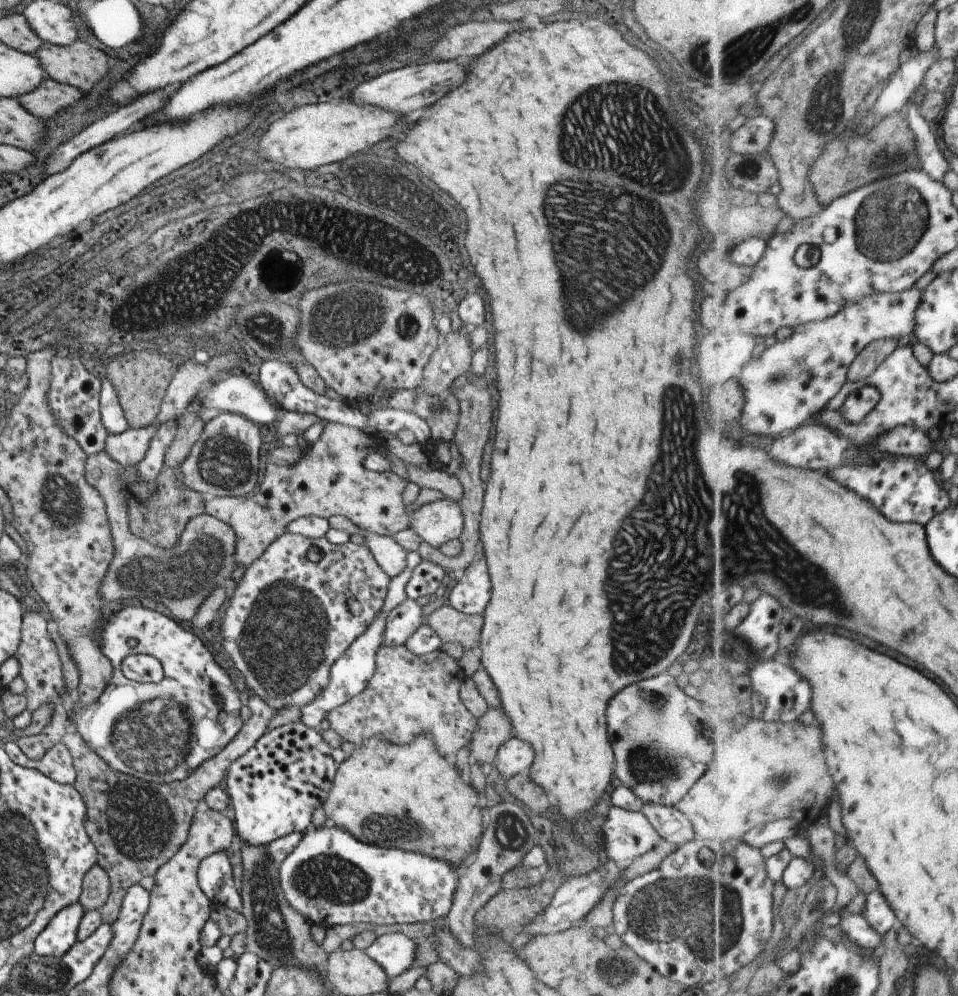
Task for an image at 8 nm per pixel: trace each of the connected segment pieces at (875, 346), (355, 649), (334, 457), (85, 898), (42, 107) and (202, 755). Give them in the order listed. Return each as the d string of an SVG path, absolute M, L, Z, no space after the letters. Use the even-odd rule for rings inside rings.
M882 339L870 344L854 361L849 370L849 380L859 382L870 378L899 346L898 339Z
M407 552L407 567L389 582L388 592L380 612L374 617L369 627L344 651L344 654L334 662L330 669L328 686L310 703L301 708L301 720L307 727L320 730L320 722L327 718L327 714L354 698L366 688L368 681L373 677L375 669L375 654L383 644L383 636L388 615L408 596L405 593L406 583L410 580L413 568L422 560L418 553Z
M330 423L320 438L304 452L299 462L290 466L267 464L263 482L254 496L243 497L205 497L206 514L225 522L233 528L236 535L233 559L235 568L248 568L281 534L287 532L287 526L297 518L316 515L327 519L334 515L345 516L363 531L379 535L394 536L397 532L410 528L411 517L408 516L402 499L406 484L392 471L376 472L363 468L365 456L382 447L379 438L368 438L368 434L355 429L346 429L338 423Z
M96 862L84 875L81 889L78 902L85 910L100 910L111 891L108 873Z
M47 76L36 90L18 96L17 99L30 114L48 121L54 118L60 110L78 102L81 95L82 91L79 88L59 83Z
M152 604L124 606L113 612L106 620L100 638L102 654L112 663L114 672L98 700L88 706L76 700L73 719L87 746L114 770L147 783L181 781L202 763L216 756L242 728L240 708L245 696L239 693L228 673L216 663L211 651L197 636L182 629L172 618L157 612ZM128 640L136 640L136 646L128 646ZM139 654L153 656L160 662L164 673L162 682L137 683L124 676L122 661L127 656Z

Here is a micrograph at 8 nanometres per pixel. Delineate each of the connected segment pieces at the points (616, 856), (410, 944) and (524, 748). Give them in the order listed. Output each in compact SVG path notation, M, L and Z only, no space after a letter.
M610 807L597 836L602 830L603 850L620 866L626 866L634 858L646 854L661 840L641 811L629 811L620 807Z
M402 933L376 937L365 952L380 964L390 979L412 968L417 960L416 942Z
M510 738L503 742L494 758L494 766L506 779L522 770L528 770L532 762L534 762L534 750L520 738Z

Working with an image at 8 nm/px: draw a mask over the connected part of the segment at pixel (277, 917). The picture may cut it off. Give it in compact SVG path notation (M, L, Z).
M242 844L242 892L243 908L241 913L247 922L246 953L254 953L280 967L302 967L309 969L324 978L327 952L322 946L312 940L308 922L298 911L295 911L284 898L280 888L278 869L276 864L265 852L268 845L255 847Z

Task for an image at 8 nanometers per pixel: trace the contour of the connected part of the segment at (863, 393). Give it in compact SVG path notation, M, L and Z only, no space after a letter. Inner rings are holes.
M865 386L846 399L842 416L847 423L861 423L880 404L882 397L882 391L876 386Z

